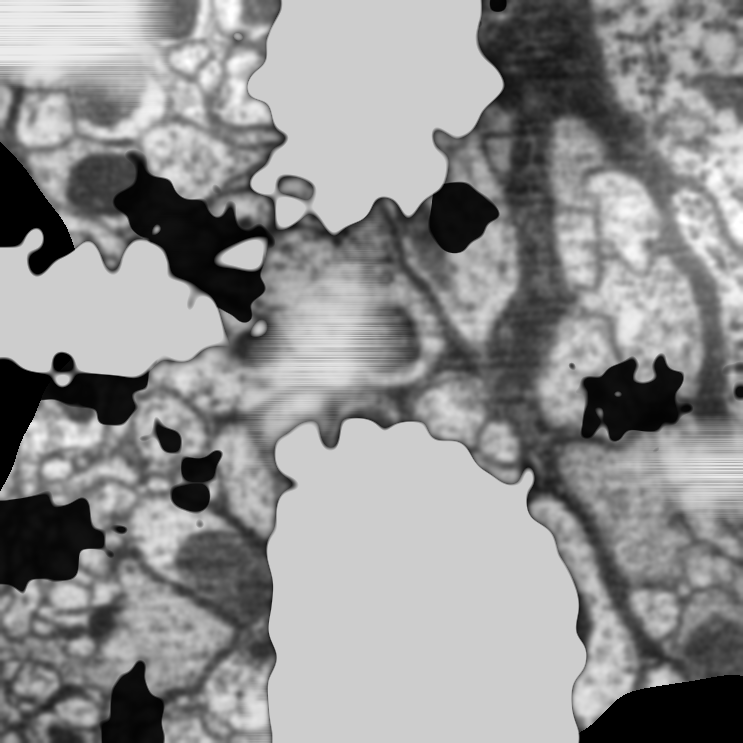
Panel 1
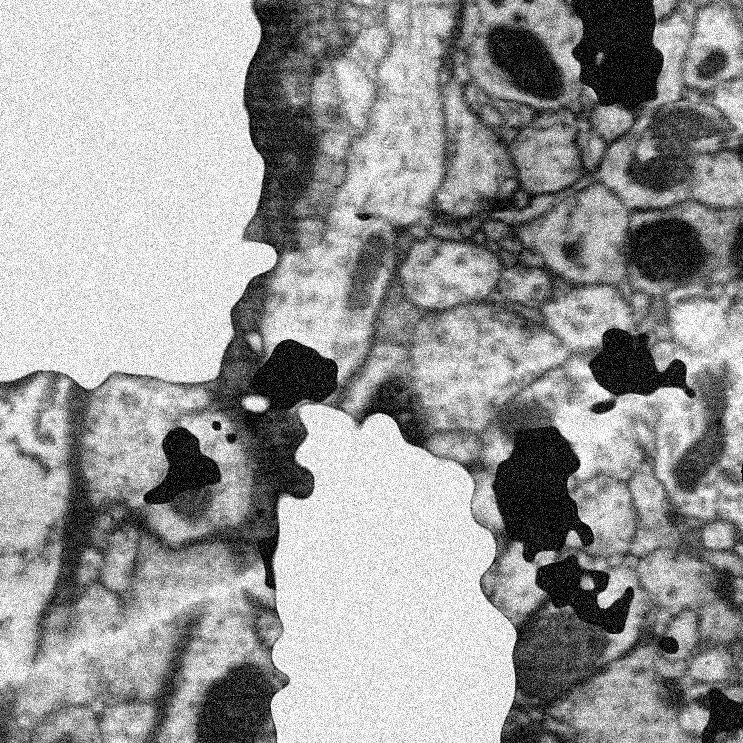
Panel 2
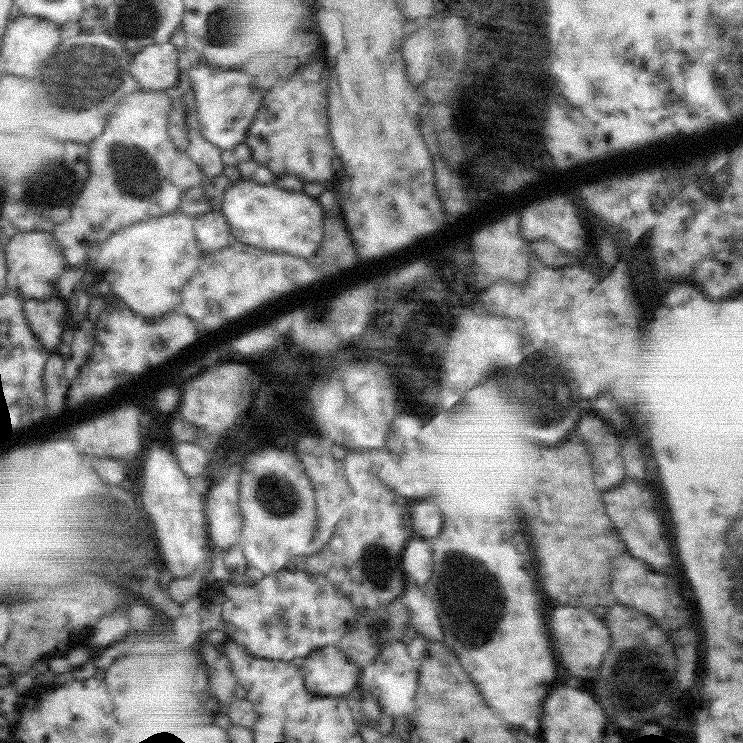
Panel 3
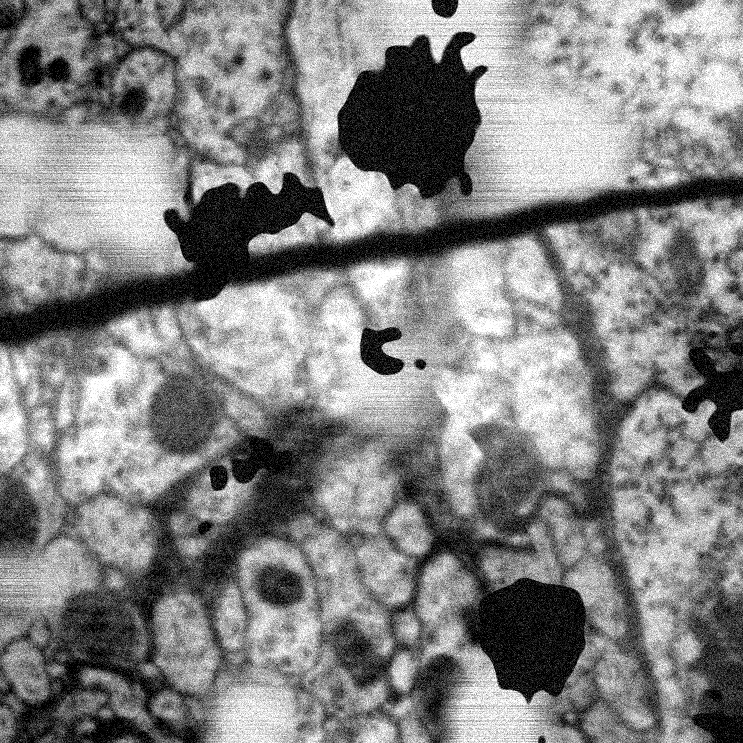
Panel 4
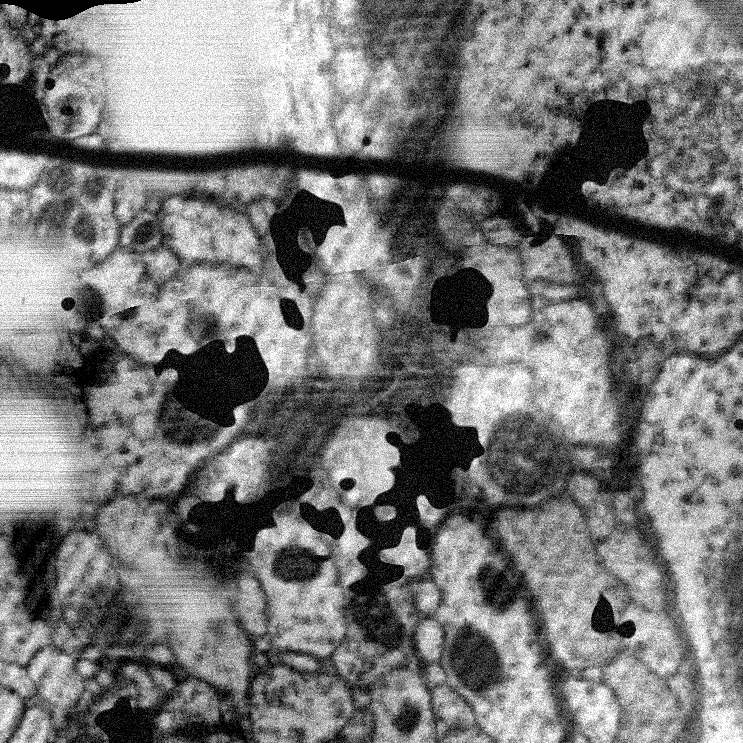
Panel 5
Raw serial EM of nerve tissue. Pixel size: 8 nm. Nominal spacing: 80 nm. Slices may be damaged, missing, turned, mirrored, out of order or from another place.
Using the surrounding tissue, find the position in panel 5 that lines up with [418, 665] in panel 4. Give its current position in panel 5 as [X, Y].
[442, 631]

